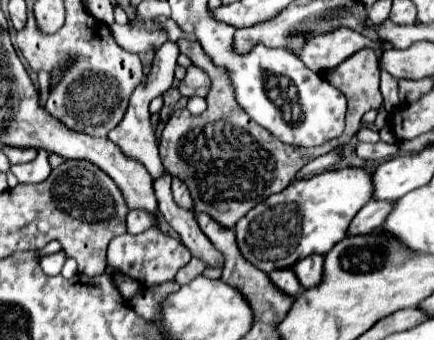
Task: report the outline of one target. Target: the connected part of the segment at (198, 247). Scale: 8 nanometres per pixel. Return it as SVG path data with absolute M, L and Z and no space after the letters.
M165 174L163 178L155 180L155 194L159 202L159 212L167 220L167 224L179 234L181 242L191 250L191 254L203 260L207 266L217 266L223 262L223 254L211 244L211 240L199 228L193 212L185 212L177 208L171 196L171 176Z

